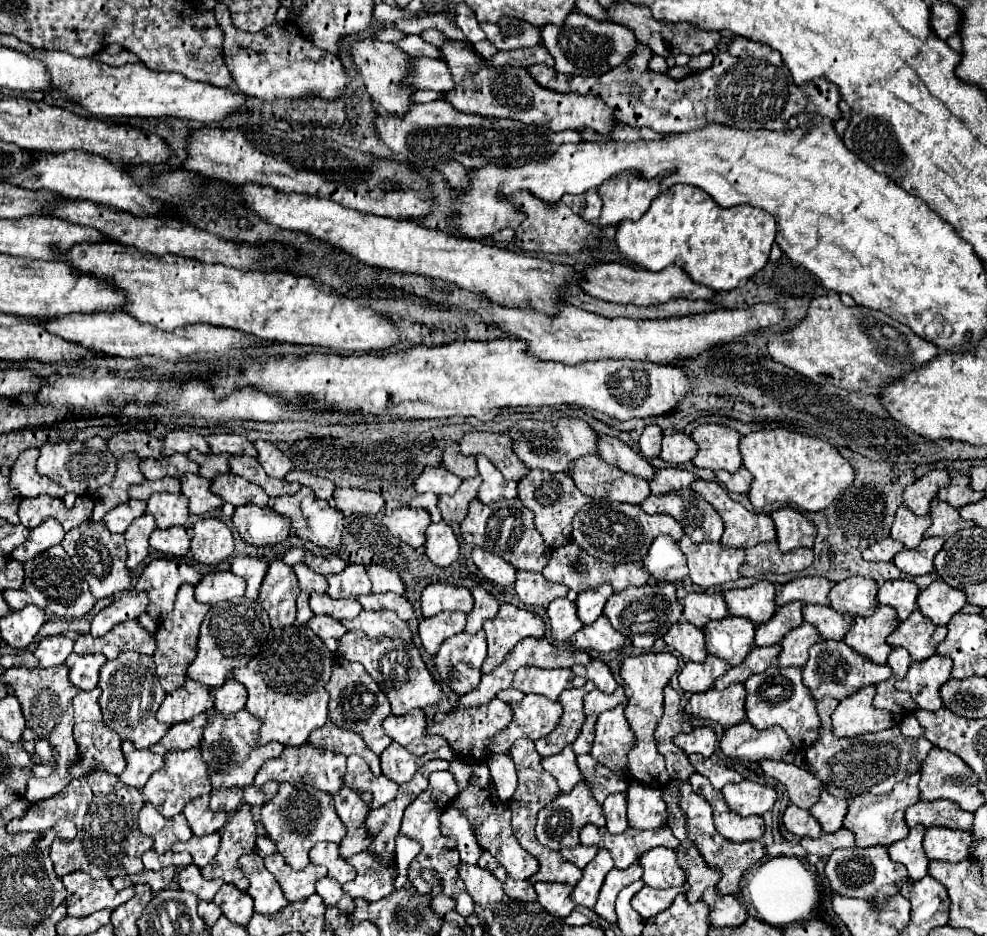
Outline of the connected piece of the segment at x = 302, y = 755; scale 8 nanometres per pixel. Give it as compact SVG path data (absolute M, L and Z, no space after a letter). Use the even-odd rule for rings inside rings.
M304 743L298 747L286 747L280 757L270 759L264 763L264 767L258 771L254 785L262 787L268 781L276 783L290 783L290 785L312 785L320 791L326 791L330 795L336 795L342 787L342 775L346 769L346 757L344 755L330 755L330 751L318 751L316 747Z

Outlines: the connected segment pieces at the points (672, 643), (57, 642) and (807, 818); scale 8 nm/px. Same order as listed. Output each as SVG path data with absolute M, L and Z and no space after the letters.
M678 621L674 623L668 633L664 635L664 641L670 649L680 653L686 661L696 661L702 663L706 659L706 647L704 647L704 635L698 627L694 627L688 621Z
M64 635L46 637L34 649L34 655L40 661L40 667L64 665L64 661L70 653L72 653L72 639L68 639Z
M790 805L786 811L784 811L784 827L798 835L798 837L810 837L810 839L818 839L822 835L822 829L820 829L820 823L806 811L806 809L800 809L796 805Z

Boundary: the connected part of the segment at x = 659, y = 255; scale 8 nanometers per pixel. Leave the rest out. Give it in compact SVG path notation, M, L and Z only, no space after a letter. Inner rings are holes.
M672 185L652 201L642 219L616 227L616 243L630 263L650 271L678 265L694 283L714 291L730 291L738 287L740 279L758 273L770 257L774 235L776 223L768 211L752 205L722 209L710 195L692 185Z

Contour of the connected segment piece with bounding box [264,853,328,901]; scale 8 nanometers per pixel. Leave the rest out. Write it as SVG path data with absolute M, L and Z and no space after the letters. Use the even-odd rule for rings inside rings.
M280 853L266 857L264 865L276 877L276 881L280 883L288 901L298 901L298 899L306 899L306 897L314 895L316 881L328 875L326 867L318 867L318 865L308 865L302 871L292 871Z

